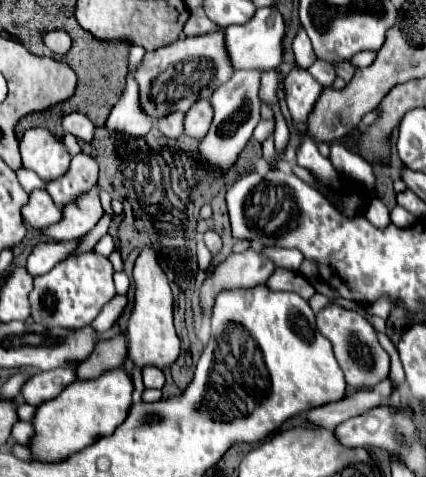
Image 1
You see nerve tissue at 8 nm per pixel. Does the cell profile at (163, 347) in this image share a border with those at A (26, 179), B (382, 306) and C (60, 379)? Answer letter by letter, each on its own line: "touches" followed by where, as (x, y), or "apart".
A: apart
B: apart
C: apart

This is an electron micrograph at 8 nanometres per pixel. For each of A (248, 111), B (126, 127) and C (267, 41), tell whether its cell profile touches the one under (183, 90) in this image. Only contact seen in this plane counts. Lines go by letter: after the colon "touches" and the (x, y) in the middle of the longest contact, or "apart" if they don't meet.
A: touches (222, 84)
B: touches (138, 98)
C: touches (226, 50)

